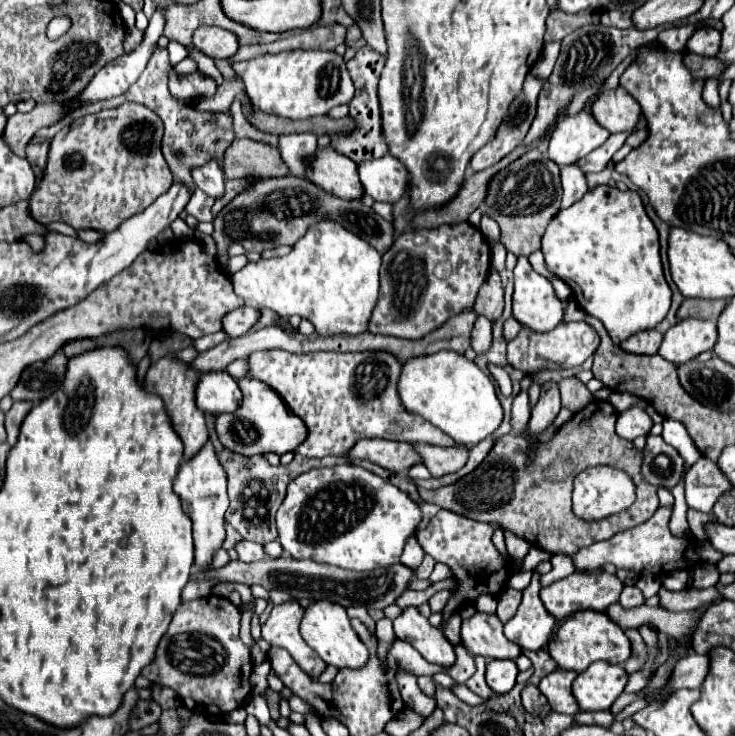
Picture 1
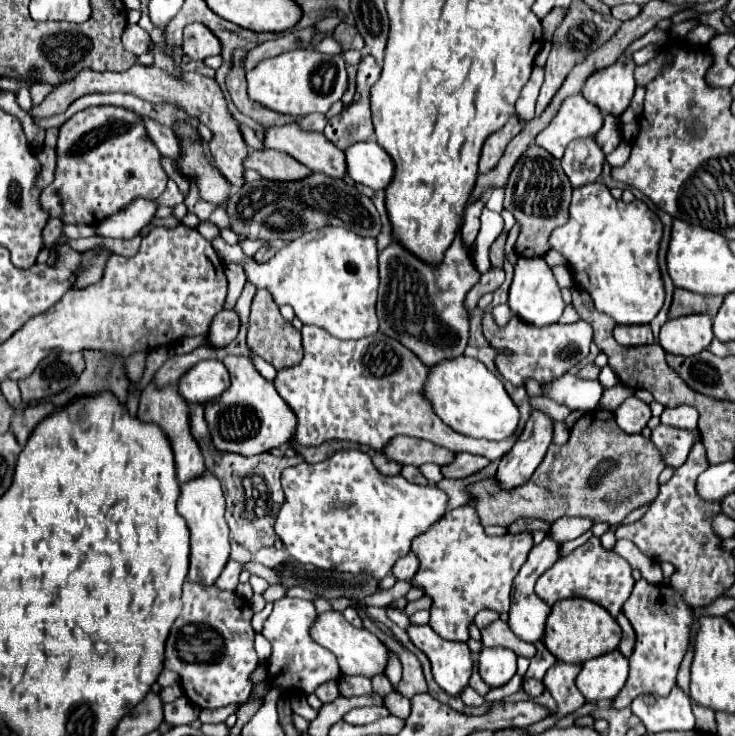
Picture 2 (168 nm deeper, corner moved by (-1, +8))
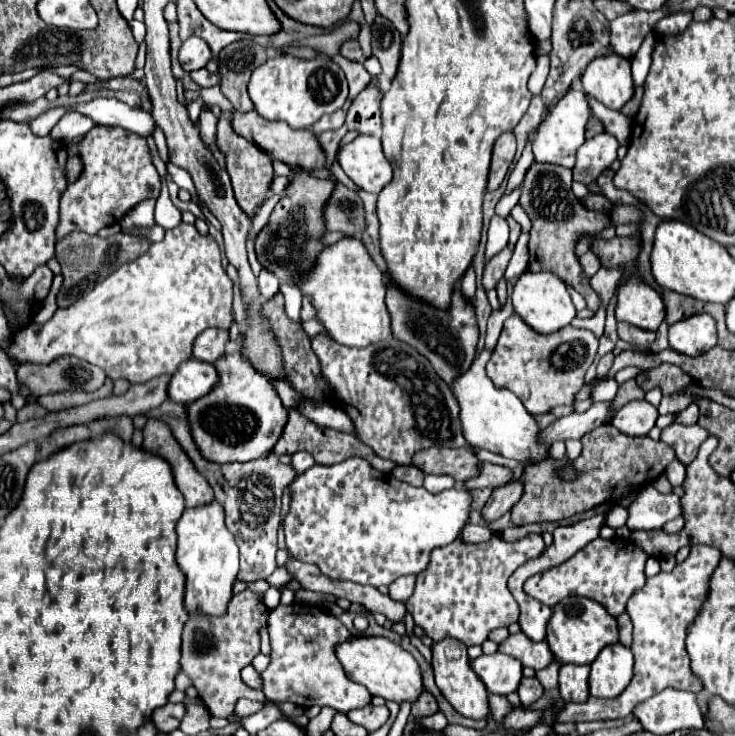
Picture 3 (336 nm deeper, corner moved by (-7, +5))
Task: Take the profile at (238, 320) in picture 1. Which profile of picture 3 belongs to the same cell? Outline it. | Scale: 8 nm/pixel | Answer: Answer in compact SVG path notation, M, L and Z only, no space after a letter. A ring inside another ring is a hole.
M207 329L193 343L193 357L205 363L215 363L225 353L225 343L229 341L227 331Z

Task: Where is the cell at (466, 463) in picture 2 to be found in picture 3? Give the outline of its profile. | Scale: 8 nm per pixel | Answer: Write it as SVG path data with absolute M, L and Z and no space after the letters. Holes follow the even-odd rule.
M483 463L483 471L479 477L475 479L469 479L465 483L467 489L483 489L483 487L489 487L489 489L497 489L505 483L511 483L515 479L513 471L505 465L493 465L493 463Z

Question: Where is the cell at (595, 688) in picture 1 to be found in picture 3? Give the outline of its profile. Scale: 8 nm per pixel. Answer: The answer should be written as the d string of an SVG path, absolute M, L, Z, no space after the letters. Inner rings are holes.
M613 643L591 663L589 689L593 697L611 699L625 691L633 677L633 653L621 643Z

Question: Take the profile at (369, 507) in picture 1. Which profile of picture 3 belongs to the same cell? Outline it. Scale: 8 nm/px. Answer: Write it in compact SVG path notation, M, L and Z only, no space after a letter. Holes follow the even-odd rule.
M355 457L355 459L345 459L343 463L337 463L337 465L313 465L303 475L299 475L291 483L291 509L289 509L289 515L285 517L283 529L285 529L287 547L291 549L291 555L297 561L317 565L321 569L321 573L327 575L329 579L347 579L347 581L353 581L359 585L381 587L381 585L391 585L395 579L399 579L403 575L419 575L421 571L425 571L429 565L431 551L435 547L445 547L445 545L453 543L461 535L461 529L465 527L465 523L469 519L469 511L471 511L471 493L463 485L455 485L439 495L431 495L429 491L423 491L423 487L411 487L411 485L391 477L391 473L381 473L381 471L373 469L365 459Z

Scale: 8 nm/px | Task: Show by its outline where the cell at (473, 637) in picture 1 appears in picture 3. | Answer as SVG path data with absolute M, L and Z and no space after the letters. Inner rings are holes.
M523 633L509 635L499 645L499 651L519 659L523 663L523 667L533 667L535 671L545 669L553 661L553 653L545 641L531 643L531 639L527 639Z

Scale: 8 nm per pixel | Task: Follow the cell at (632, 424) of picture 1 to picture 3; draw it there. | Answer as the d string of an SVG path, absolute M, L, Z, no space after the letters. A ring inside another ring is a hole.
M631 401L623 405L611 419L611 423L619 427L621 433L633 437L647 435L655 427L655 421L657 421L657 409L647 401Z

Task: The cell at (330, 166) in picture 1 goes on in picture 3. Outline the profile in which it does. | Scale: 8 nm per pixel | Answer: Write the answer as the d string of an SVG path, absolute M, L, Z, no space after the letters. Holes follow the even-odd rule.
M235 111L231 115L231 127L237 135L253 141L257 147L261 147L263 151L267 151L273 159L279 159L283 163L293 163L293 165L301 165L305 169L323 169L323 149L317 143L317 137L309 131L309 129L291 129L287 127L287 123L279 123L279 121L267 121L263 119L257 111Z

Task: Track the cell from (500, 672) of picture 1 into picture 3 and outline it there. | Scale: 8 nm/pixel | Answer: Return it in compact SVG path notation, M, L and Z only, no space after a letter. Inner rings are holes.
M505 653L481 655L477 659L469 659L469 663L471 663L471 669L485 683L489 693L495 693L495 695L509 695L517 691L519 681L523 677L521 663Z

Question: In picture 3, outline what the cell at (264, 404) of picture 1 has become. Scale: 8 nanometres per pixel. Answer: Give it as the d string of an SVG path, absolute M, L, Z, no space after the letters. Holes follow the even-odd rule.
M241 353L221 355L213 365L219 375L217 385L203 399L185 405L191 437L199 453L213 463L243 463L269 455L287 421L287 409L281 405L275 387Z

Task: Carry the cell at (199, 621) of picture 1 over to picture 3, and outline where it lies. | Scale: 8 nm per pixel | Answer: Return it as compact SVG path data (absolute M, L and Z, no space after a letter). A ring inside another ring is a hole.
M245 589L239 595L233 595L229 603L229 613L219 619L189 619L183 631L183 655L181 669L193 681L199 697L207 703L211 715L229 717L235 709L235 703L245 697L251 701L265 703L263 691L251 689L241 681L241 669L259 655L261 629L267 625L269 609L263 603L263 597L251 589Z

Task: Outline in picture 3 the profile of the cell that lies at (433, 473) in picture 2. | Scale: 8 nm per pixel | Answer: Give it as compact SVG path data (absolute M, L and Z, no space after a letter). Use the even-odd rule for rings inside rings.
M425 475L425 481L423 481L423 487L429 493L441 493L445 489L451 489L453 485L455 481L449 475Z

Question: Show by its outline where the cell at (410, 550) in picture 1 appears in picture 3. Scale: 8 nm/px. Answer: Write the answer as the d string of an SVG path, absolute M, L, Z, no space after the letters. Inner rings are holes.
M411 575L411 577L397 579L395 583L389 585L389 597L391 597L393 601L401 601L401 603L405 603L405 601L413 595L413 587L415 587L413 581L415 581L413 575Z

